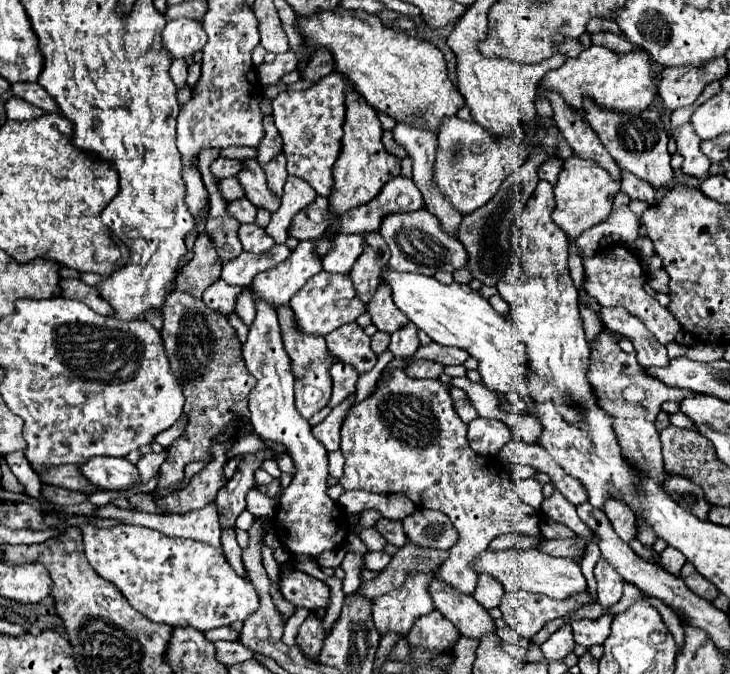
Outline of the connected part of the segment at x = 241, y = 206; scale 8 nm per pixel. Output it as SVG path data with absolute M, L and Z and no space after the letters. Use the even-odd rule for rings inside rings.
M240 198L240 200L228 204L228 212L232 212L232 216L236 216L236 220L240 220L240 224L250 224L256 220L258 208L248 198Z

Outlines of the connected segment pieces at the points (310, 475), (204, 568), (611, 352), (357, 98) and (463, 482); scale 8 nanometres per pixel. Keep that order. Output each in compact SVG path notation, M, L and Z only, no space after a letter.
M248 286L250 296L256 304L256 318L248 332L248 342L242 346L246 368L258 380L256 388L250 392L250 420L258 436L266 440L276 440L288 448L296 464L296 476L290 486L284 490L280 498L280 510L274 518L274 526L280 534L282 544L292 554L308 554L316 558L324 550L338 548L348 534L348 516L346 512L326 494L326 478L328 478L328 452L326 448L312 436L310 424L296 412L294 406L294 376L290 358L282 344L280 324L276 318L276 310L266 304L256 292L254 286Z
M82 524L80 530L84 536L84 554L94 572L100 578L112 582L128 598L130 606L152 622L162 622L172 628L192 626L206 632L210 628L230 626L236 620L244 622L260 606L260 598L252 582L238 576L228 564L226 556L210 544L188 538L170 538L158 530L132 524L122 524L114 528L96 528L92 524Z
M600 332L594 344L590 346L590 364L588 364L588 382L592 386L592 392L596 396L598 406L608 412L616 422L612 422L612 428L616 432L620 450L624 460L640 470L648 478L664 478L664 464L662 464L662 452L660 452L660 438L654 426L654 420L660 412L660 404L666 400L680 402L686 396L694 396L694 392L684 392L682 388L668 388L666 384L660 384L660 380L652 380L650 376L644 376L642 366L636 360L636 354L626 354L618 346L618 340L608 334Z
M344 76L346 80L346 120L344 120L344 138L342 138L342 154L334 164L334 190L330 194L330 208L334 214L342 214L350 208L368 204L372 198L380 194L384 184L396 176L400 176L400 160L394 154L388 154L382 144L382 126L378 120L376 110L356 92L356 86Z
M396 372L396 376L388 380L388 384L378 382L376 390L348 412L342 424L340 448L344 452L346 464L340 484L344 490L356 488L382 494L404 494L416 504L416 508L432 508L444 512L460 532L460 540L450 548L450 556L440 566L436 578L444 580L464 594L472 594L478 582L476 572L472 572L470 568L472 560L480 552L484 552L484 548L488 548L488 544L500 534L520 532L526 536L540 536L540 518L538 512L532 506L524 504L516 494L508 470L500 472L498 462L496 470L488 470L490 460L472 452L466 432L468 426L456 414L450 388L446 384L442 384L440 380L414 380L404 376L404 372Z

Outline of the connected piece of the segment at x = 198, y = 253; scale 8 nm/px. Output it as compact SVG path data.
M204 230L198 234L194 246L194 258L176 276L178 290L202 298L202 292L220 278L220 272L222 272L222 260L212 244L212 238Z

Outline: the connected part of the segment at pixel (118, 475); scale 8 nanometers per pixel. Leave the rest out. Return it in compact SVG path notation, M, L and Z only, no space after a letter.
M92 458L84 464L84 476L104 490L126 490L140 480L138 468L126 458Z

